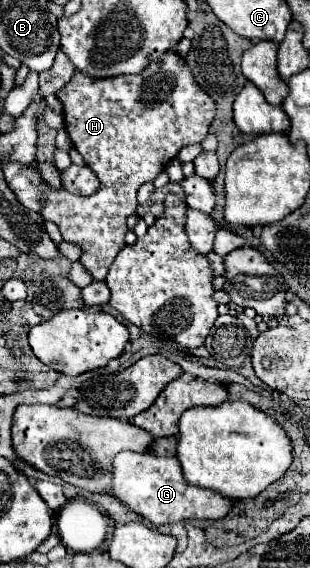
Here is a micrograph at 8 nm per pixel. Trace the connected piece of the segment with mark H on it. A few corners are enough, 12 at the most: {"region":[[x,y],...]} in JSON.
{"region":[[185,60],[77,72],[65,130],[101,186],[45,180],[41,216],[103,282],[139,186],[199,144],[215,102]]}

